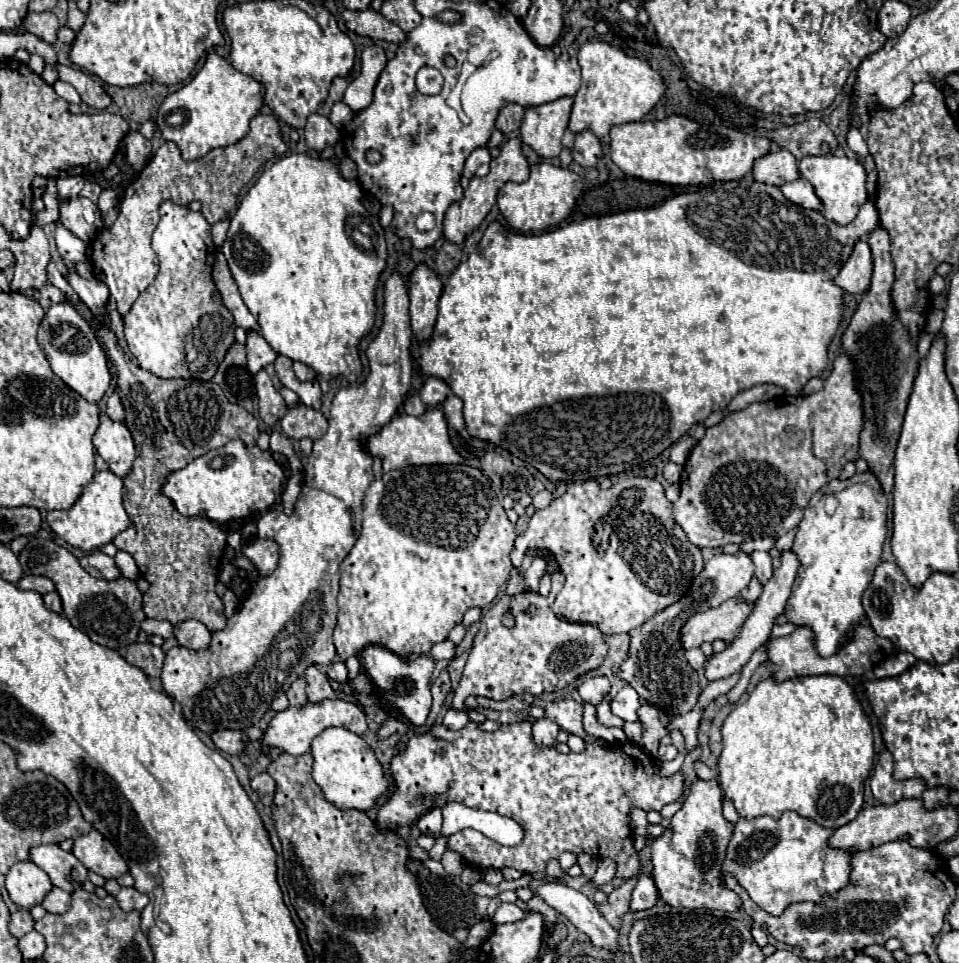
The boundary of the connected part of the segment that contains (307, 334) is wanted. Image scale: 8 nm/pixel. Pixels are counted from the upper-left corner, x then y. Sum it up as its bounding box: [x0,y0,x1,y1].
[222,155,388,383]

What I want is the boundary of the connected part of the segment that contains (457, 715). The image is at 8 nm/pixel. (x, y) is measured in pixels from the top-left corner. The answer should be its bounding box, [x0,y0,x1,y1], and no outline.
[442,707,468,731]

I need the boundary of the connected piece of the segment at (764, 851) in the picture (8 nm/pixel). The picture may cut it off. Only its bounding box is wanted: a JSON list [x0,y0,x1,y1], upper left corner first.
[720,811,850,915]

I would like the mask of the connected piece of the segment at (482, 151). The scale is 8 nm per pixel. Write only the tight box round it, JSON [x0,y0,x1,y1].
[464,147,490,177]

